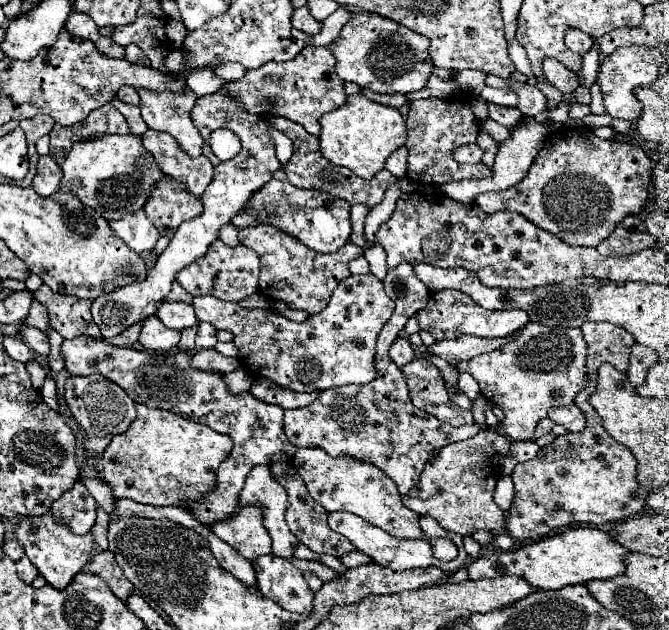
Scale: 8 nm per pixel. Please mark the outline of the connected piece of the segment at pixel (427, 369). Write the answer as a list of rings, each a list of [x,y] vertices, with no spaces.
[[[413,360],[407,366],[401,368],[407,386],[409,386],[409,396],[411,402],[425,410],[427,414],[439,418],[441,422],[447,422],[451,426],[463,426],[463,424],[473,424],[473,414],[469,410],[459,408],[453,404],[453,400],[447,396],[445,380],[439,372],[437,366],[433,366],[427,360]]]

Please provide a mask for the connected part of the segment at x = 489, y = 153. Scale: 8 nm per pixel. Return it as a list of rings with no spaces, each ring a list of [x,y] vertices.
[[[481,132],[479,134],[479,138],[477,138],[477,144],[483,148],[483,164],[487,164],[487,166],[491,166],[493,164],[493,160],[495,160],[495,156],[497,156],[497,148],[499,148],[499,142],[497,140],[493,140],[487,132]]]

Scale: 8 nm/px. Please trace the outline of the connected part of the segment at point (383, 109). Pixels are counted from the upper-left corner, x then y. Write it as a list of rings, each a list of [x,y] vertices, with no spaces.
[[[353,94],[347,96],[345,106],[337,108],[331,114],[325,114],[319,118],[321,124],[321,148],[319,152],[331,160],[337,166],[349,168],[353,174],[371,180],[379,170],[383,170],[385,160],[389,158],[391,152],[395,152],[399,146],[405,144],[407,140],[407,128],[405,120],[401,118],[399,110],[391,106],[377,104],[363,94]]]

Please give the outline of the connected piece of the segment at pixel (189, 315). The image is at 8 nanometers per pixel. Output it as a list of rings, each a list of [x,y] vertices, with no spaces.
[[[161,302],[159,308],[157,308],[157,316],[159,316],[159,320],[161,320],[167,328],[175,328],[175,330],[191,328],[193,324],[197,324],[197,316],[195,316],[193,304]]]

